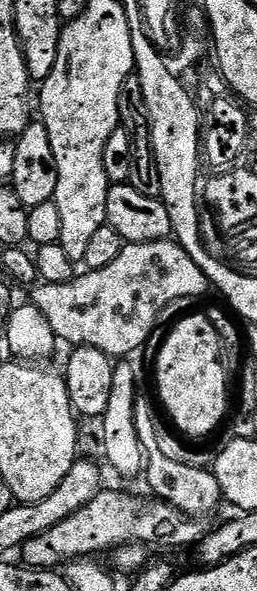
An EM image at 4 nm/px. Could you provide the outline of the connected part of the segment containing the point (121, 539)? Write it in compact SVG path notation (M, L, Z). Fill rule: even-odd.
M100 489L99 494L93 496L83 508L77 508L73 516L49 528L49 532L41 532L41 536L30 538L21 548L22 565L36 570L55 570L77 558L99 556L102 550L110 551L127 543L160 542L163 546L187 546L191 542L191 546L213 529L207 518L190 518L168 502L150 500L143 503L123 490L107 489Z

